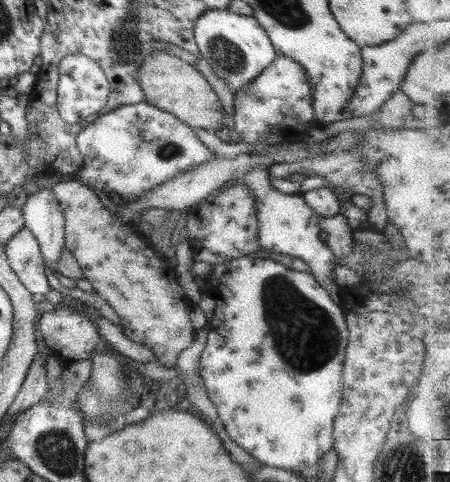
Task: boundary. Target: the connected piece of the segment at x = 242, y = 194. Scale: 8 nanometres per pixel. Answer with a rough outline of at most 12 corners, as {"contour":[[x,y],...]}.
{"contour":[[242,181],[193,206],[194,251],[227,260],[260,248],[253,197]]}

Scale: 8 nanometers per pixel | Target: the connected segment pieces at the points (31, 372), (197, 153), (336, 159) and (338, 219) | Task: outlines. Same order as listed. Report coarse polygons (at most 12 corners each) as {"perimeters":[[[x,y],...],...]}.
{"perimeters":[[[37,353],[3,422],[39,402],[49,385]],[[145,102],[75,131],[75,180],[128,202],[215,157]],[[335,149],[301,162],[271,164],[269,177],[319,176],[349,195],[368,196],[373,232],[388,223],[373,169]],[[339,211],[320,217],[318,227],[327,234],[335,258],[350,251],[353,229]]]}

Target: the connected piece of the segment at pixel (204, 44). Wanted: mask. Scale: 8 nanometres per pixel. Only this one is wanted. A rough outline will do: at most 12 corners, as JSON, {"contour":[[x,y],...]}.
{"contour":[[202,12],[200,58],[233,97],[276,56],[253,17]]}

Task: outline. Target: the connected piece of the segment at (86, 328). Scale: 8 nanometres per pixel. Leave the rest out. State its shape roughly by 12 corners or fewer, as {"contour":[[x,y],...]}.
{"contour":[[38,312],[45,345],[65,364],[91,358],[101,340],[79,313]]}

